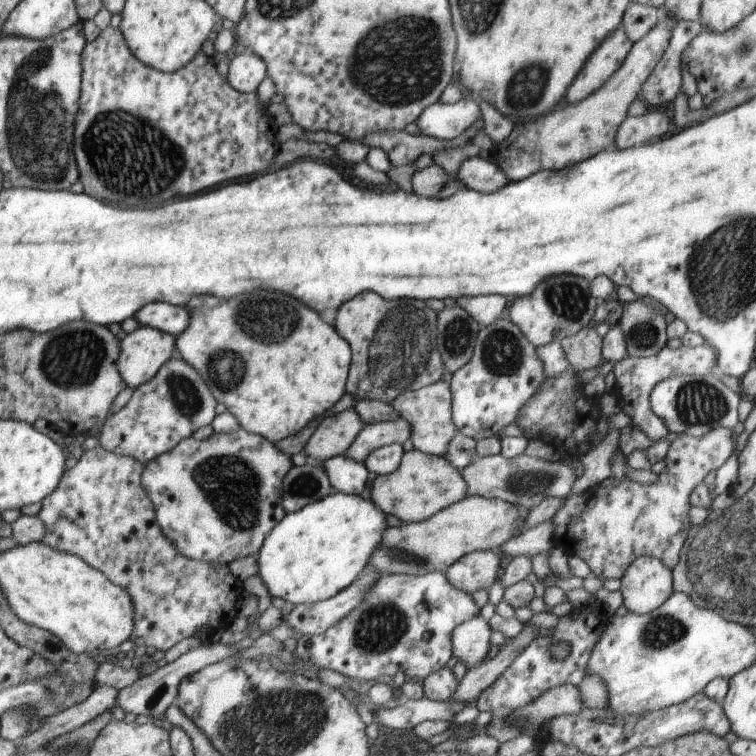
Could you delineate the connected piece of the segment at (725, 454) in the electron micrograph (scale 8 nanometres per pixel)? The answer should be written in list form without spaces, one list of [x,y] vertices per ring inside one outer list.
[[[715,429],[705,436],[678,435],[671,442],[665,460],[665,470],[653,485],[639,484],[625,478],[618,486],[590,488],[579,494],[571,494],[551,520],[553,538],[557,546],[566,549],[568,555],[581,557],[592,570],[593,577],[603,581],[622,579],[635,559],[650,556],[660,560],[666,568],[673,570],[680,561],[689,531],[692,529],[689,511],[690,496],[710,472],[716,472],[733,454],[730,429]]]

